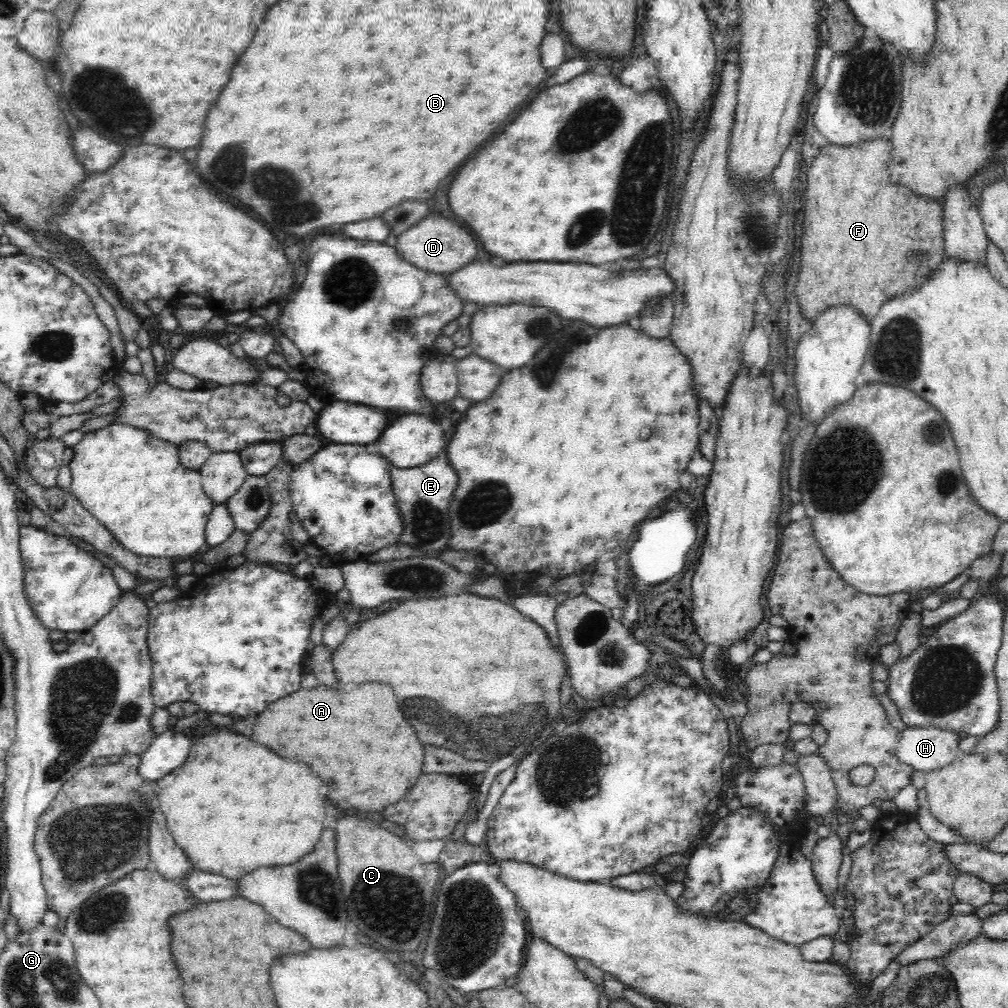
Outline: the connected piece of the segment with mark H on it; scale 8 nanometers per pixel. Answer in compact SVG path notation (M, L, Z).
M906 728L900 732L897 758L924 773L952 764L960 756L960 737L942 728Z

